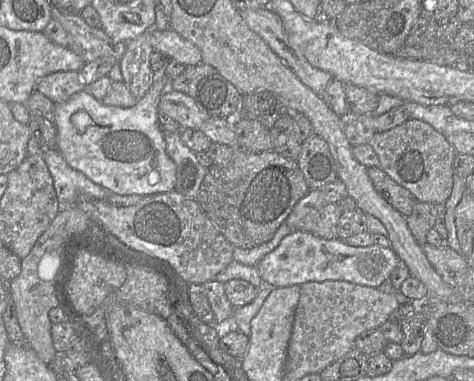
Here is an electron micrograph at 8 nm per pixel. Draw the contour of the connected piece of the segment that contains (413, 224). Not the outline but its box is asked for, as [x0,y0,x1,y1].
[406,202,445,246]

